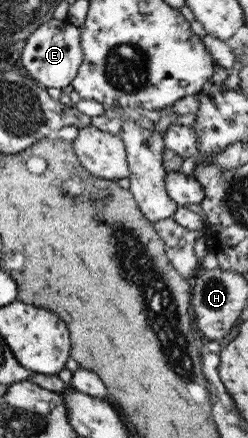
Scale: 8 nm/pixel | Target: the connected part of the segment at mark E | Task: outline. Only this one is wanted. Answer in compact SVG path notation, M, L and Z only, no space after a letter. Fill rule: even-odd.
M51 18L42 22L41 26L35 29L25 41L23 51L19 55L21 67L43 88L55 87L60 90L70 84L83 61L83 54L79 47L81 41L79 35L81 35L79 29L70 25L66 20L57 21Z

